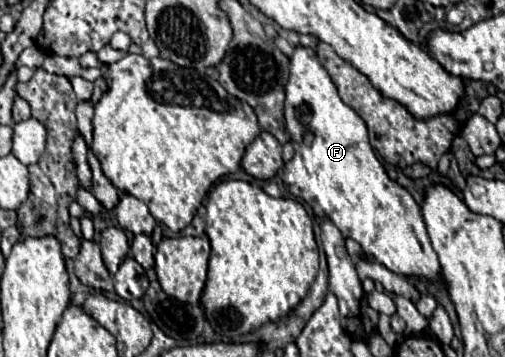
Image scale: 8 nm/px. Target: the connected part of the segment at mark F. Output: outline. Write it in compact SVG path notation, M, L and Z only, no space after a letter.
M295 46L293 56L289 58L285 96L285 124L287 132L291 134L291 144L295 148L295 156L291 158L291 162L287 162L285 168L279 170L279 178L283 180L285 188L293 196L303 198L313 208L317 218L327 216L329 220L333 220L345 238L353 238L355 242L359 242L367 254L371 254L377 262L381 262L395 274L415 274L439 280L439 260L431 248L423 214L419 212L421 208L405 188L387 178L385 168L381 166L369 144L363 118L339 98L327 70L319 64L317 47L313 50L305 46Z

